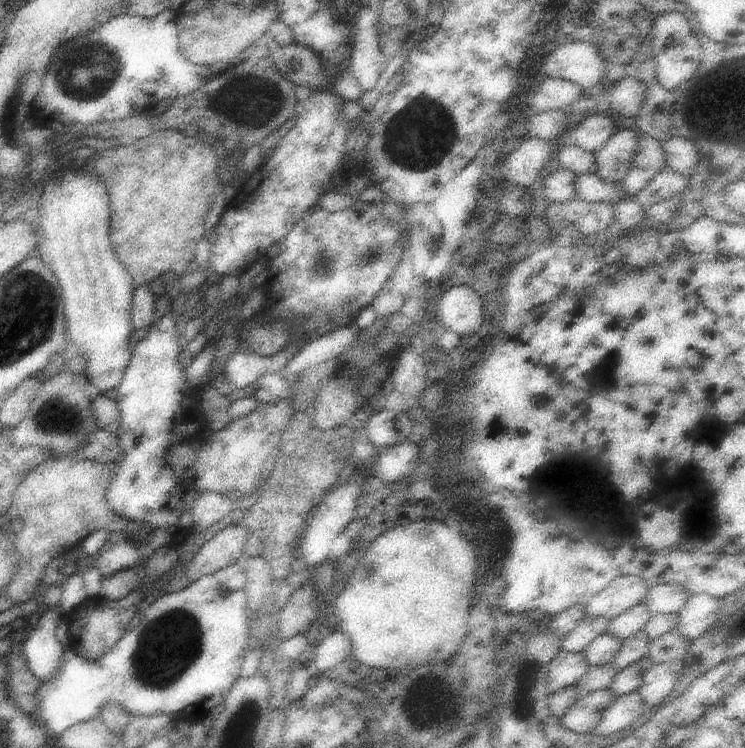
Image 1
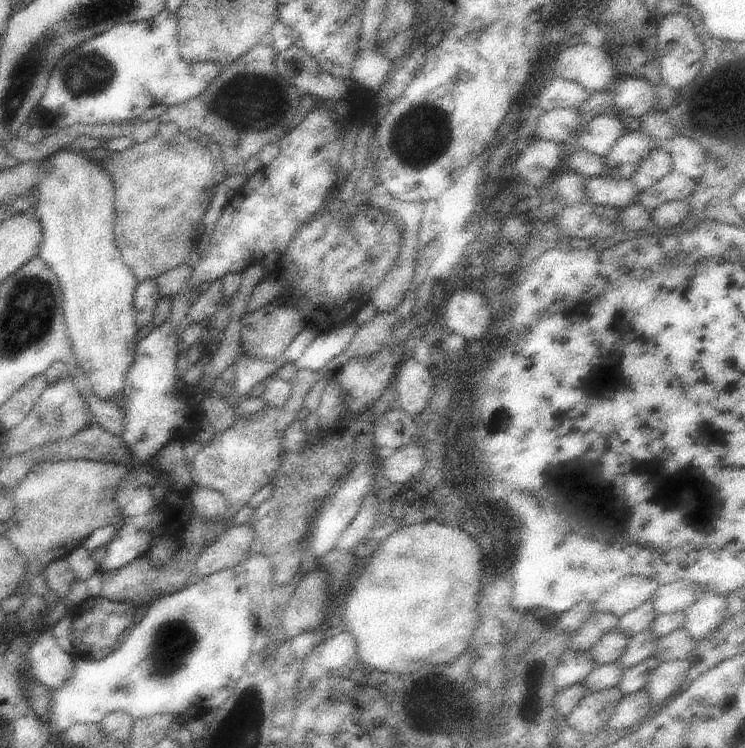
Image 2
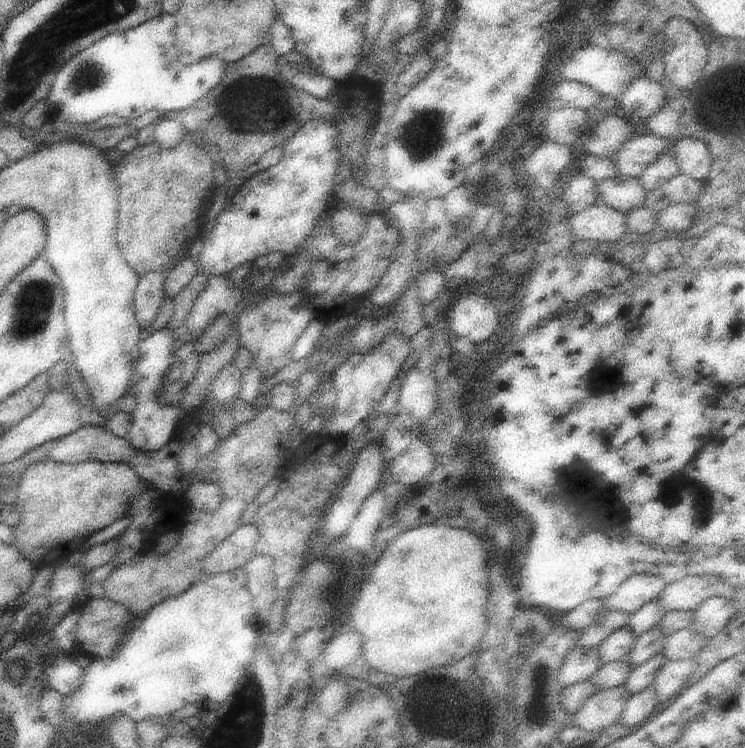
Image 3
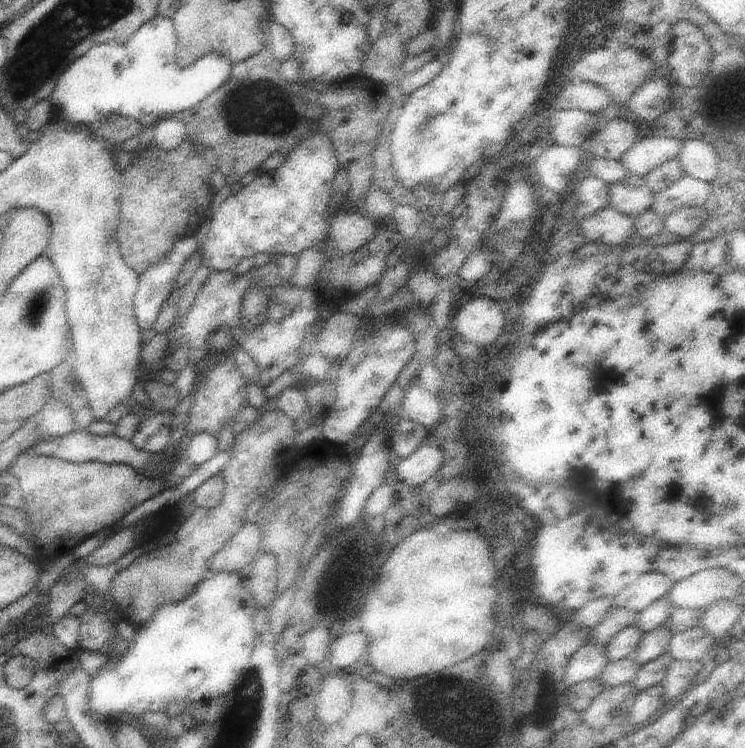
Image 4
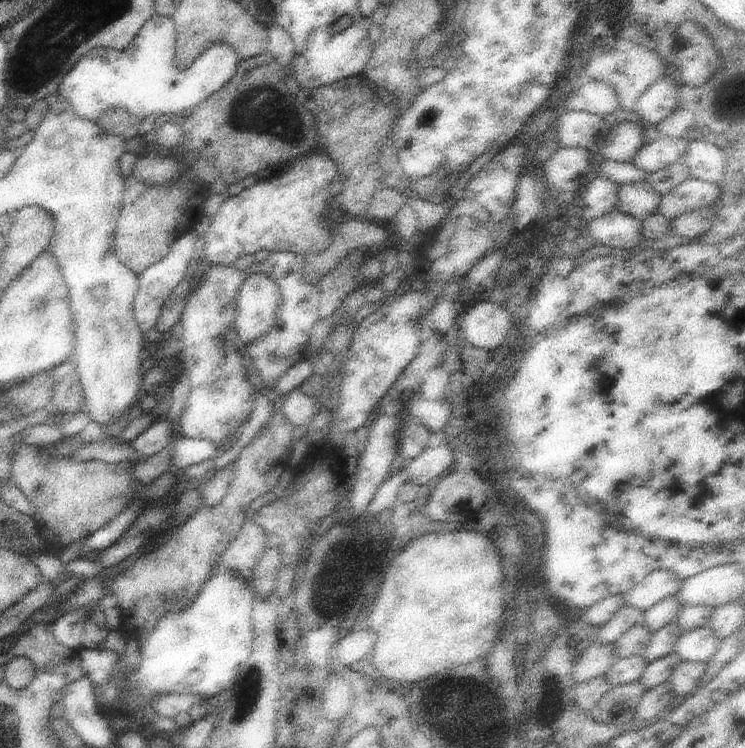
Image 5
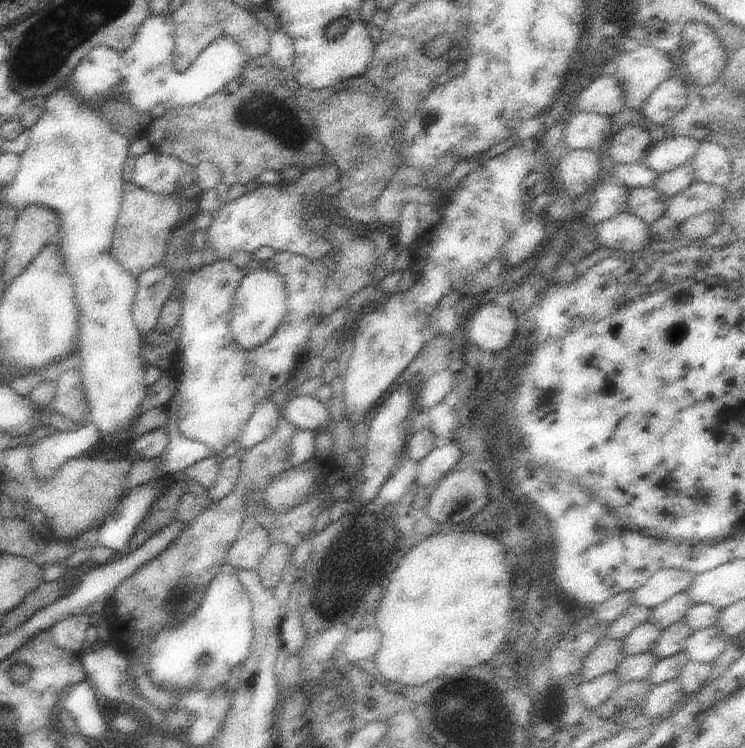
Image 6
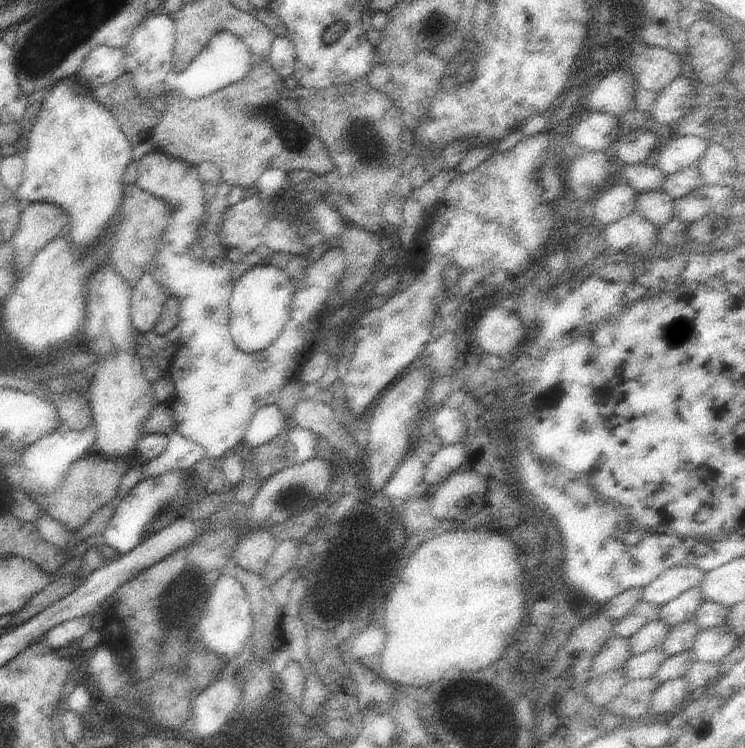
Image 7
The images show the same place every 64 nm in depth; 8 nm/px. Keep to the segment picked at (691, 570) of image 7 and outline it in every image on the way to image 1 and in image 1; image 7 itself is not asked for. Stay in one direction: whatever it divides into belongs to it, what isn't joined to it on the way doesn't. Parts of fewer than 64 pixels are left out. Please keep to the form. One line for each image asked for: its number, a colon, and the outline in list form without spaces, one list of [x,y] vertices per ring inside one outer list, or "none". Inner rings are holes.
1: [[[637,576],[615,578],[609,586],[605,586],[585,604],[587,616],[601,616],[615,620],[619,614],[645,602],[647,594],[649,594],[649,586],[643,578]]]
2: [[[625,576],[611,592],[593,602],[593,610],[599,614],[615,614],[621,618],[623,614],[639,608],[643,602],[649,602],[657,588],[659,584],[649,578]]]
3: [[[645,574],[631,576],[619,586],[617,592],[613,592],[609,598],[603,600],[605,610],[635,614],[637,610],[641,610],[643,604],[659,600],[665,588],[667,582],[661,576],[645,576]]]
4: [[[649,572],[639,576],[631,586],[623,588],[621,594],[611,598],[615,608],[629,608],[637,614],[641,614],[649,604],[659,602],[661,598],[667,598],[675,582],[661,572]]]
5: [[[655,570],[641,584],[635,584],[631,590],[623,594],[625,606],[635,606],[647,612],[651,606],[659,604],[661,600],[677,596],[683,582],[685,578],[681,578],[679,574],[673,574],[669,570]]]
6: [[[675,568],[659,570],[641,588],[637,588],[633,592],[633,604],[655,610],[669,598],[673,598],[681,592],[687,592],[695,578],[697,578],[697,574],[685,572],[685,570],[675,570]]]

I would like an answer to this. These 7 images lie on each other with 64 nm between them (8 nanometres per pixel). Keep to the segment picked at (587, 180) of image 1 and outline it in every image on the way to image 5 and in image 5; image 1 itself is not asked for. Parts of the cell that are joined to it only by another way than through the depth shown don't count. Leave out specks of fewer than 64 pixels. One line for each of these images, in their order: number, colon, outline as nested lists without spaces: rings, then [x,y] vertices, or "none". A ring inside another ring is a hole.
2: [[[587,178],[585,182],[589,198],[593,204],[611,206],[617,210],[623,210],[629,204],[637,204],[641,200],[641,190],[637,190],[637,184],[633,178],[629,180],[615,180],[615,178]]]
3: [[[623,176],[621,180],[603,180],[597,182],[599,184],[599,192],[601,192],[601,202],[623,212],[629,214],[637,208],[645,206],[645,198],[647,198],[647,190],[641,184],[641,180],[637,178],[627,178]]]
4: [[[629,176],[621,184],[609,184],[609,200],[611,208],[639,218],[643,212],[653,208],[653,190],[645,184],[645,178]]]
5: [[[649,182],[641,184],[627,184],[627,186],[619,186],[619,210],[625,214],[635,216],[637,220],[645,222],[651,216],[659,214],[659,204],[661,204],[661,194],[653,190],[653,186]]]

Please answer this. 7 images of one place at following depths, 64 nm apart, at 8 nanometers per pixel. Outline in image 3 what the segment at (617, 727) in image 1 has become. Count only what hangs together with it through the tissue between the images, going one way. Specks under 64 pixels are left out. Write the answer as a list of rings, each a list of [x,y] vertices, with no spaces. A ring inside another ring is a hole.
[[[647,686],[645,690],[633,694],[627,704],[625,704],[625,710],[621,714],[621,720],[617,724],[623,724],[623,726],[635,726],[639,728],[645,720],[649,722],[655,714],[653,710],[657,710],[659,702],[657,702],[657,692],[653,686]]]

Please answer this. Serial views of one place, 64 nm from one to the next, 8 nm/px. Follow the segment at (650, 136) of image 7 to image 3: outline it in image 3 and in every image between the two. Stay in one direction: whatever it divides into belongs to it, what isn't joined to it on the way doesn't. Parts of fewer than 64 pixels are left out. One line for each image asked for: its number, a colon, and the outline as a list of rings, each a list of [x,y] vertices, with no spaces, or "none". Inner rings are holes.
3: [[[607,116],[599,124],[587,130],[583,140],[579,142],[579,150],[587,150],[589,156],[613,160],[617,152],[625,146],[625,142],[631,140],[633,136],[635,136],[635,130],[631,122],[615,116]]]
4: [[[611,120],[607,126],[597,128],[597,132],[587,142],[589,152],[601,160],[623,160],[625,154],[639,142],[637,126],[623,120]]]
5: [[[623,122],[611,128],[605,136],[601,136],[595,144],[595,152],[611,162],[631,164],[635,154],[645,146],[643,144],[643,126]]]
6: [[[625,124],[625,130],[609,138],[603,152],[609,154],[613,164],[643,164],[651,146],[649,130]]]

